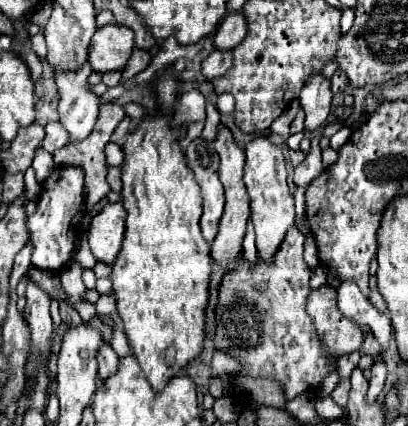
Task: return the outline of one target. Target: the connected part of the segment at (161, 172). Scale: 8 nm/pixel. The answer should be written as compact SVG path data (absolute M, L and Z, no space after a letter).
M162 74L158 78L158 96L162 96L162 104L166 104L166 112L160 116L148 116L138 124L136 130L130 132L126 140L124 154L126 160L122 164L122 202L128 212L126 232L122 250L112 264L112 284L118 300L118 316L124 322L124 332L130 342L132 354L136 356L146 380L154 388L154 392L162 392L164 386L180 374L200 352L204 350L206 338L206 304L210 290L210 244L200 234L200 214L202 214L202 194L194 180L194 174L186 166L184 152L180 148L180 138L184 130L174 130L170 126L170 118L174 106L178 102L178 76Z

